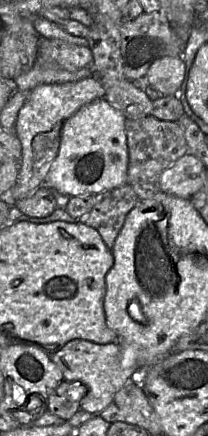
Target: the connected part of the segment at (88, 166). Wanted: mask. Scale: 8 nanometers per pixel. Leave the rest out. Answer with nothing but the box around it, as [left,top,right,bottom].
[44,98,128,197]

